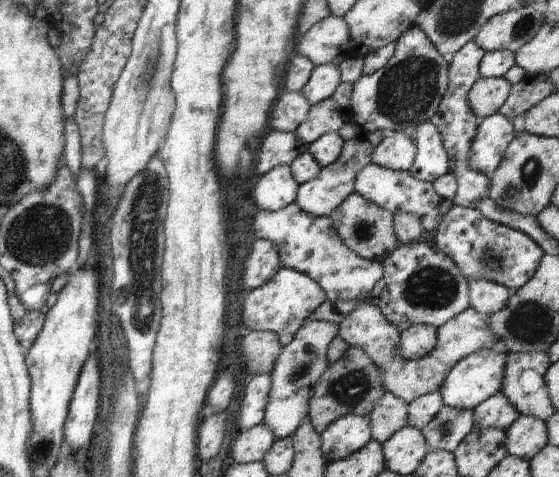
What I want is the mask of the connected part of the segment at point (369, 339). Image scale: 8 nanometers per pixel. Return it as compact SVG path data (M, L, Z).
M368 300L357 303L353 311L339 323L338 335L347 342L348 347L359 347L373 359L373 363L379 367L386 393L396 395L408 404L422 395L437 392L458 361L481 349L492 349L499 341L485 318L469 306L437 328L437 345L431 353L417 360L403 359L397 353L400 331Z

